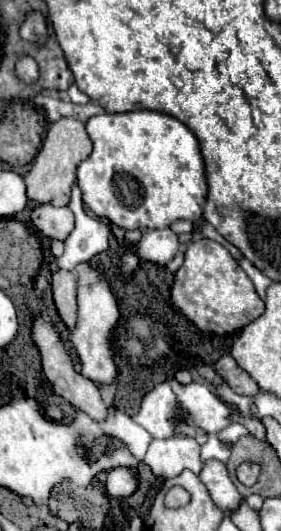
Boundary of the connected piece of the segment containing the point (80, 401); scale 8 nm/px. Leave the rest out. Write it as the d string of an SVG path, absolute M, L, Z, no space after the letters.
M35 319L35 321L33 321L33 341L35 341L35 345L37 345L39 351L41 351L41 357L43 357L43 373L45 373L45 377L49 379L53 391L55 391L57 395L61 395L63 399L67 399L67 401L69 401L71 405L75 405L77 409L85 411L91 419L105 419L105 415L109 413L109 409L107 409L107 405L105 405L103 399L101 399L99 387L97 387L93 381L81 377L81 375L73 369L71 359L69 359L69 355L67 355L67 351L65 351L65 347L63 347L63 341L61 341L57 329L55 329L51 323L45 323L43 319Z

